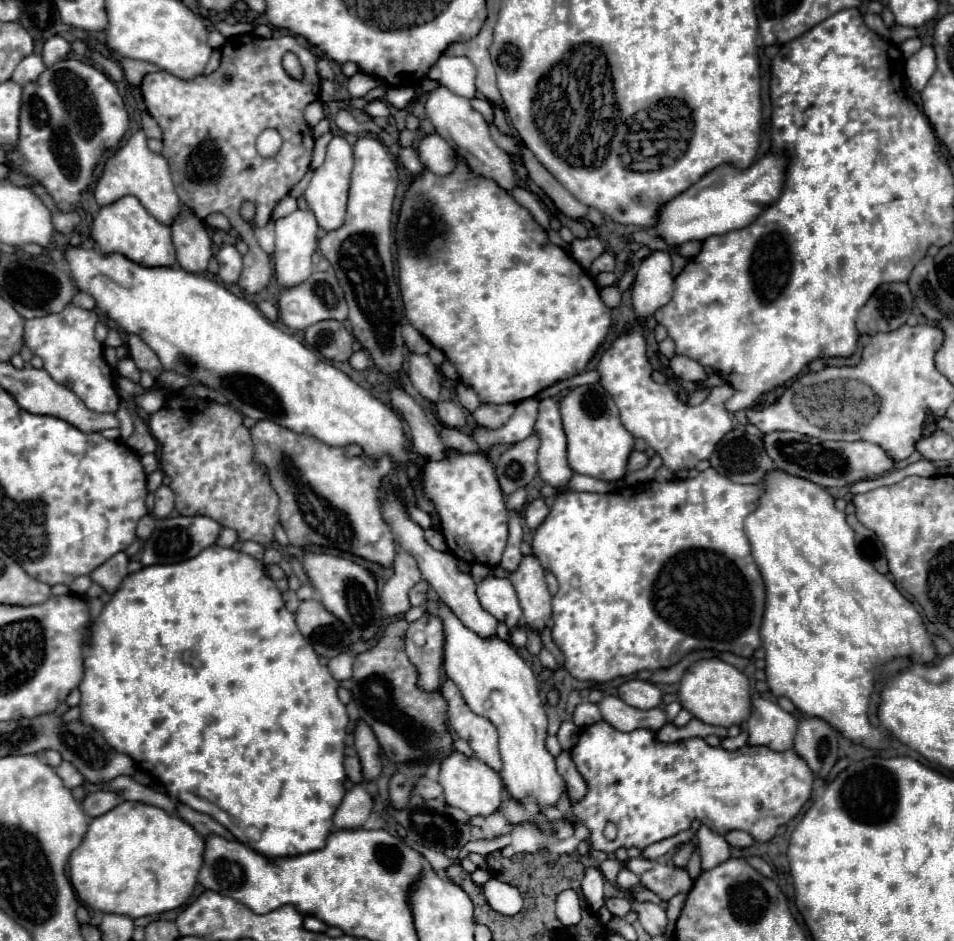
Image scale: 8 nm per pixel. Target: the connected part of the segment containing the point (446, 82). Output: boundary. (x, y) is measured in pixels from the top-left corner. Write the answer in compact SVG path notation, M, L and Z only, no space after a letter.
M443 54L433 68L429 68L427 78L439 80L445 88L463 98L475 96L475 68L465 56Z

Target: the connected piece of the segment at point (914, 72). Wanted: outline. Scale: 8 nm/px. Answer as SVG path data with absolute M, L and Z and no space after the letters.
M923 46L907 60L907 80L915 90L923 90L937 68L933 46Z

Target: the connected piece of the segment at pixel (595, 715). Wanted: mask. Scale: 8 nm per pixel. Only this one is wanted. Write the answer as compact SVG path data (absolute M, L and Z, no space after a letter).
M581 702L573 712L573 724L577 724L579 728L585 728L599 720L601 720L601 712L599 712L599 706L593 702Z

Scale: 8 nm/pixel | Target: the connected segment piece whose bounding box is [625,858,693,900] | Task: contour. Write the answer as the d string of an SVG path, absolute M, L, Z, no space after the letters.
M633 858L625 866L635 872L641 884L653 890L661 900L671 900L675 894L689 892L693 886L687 868L673 868L673 864L659 864L645 858Z

